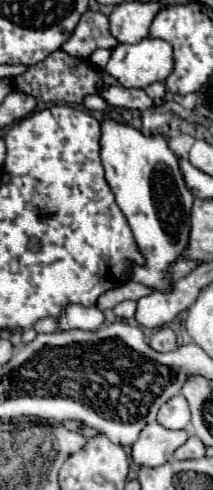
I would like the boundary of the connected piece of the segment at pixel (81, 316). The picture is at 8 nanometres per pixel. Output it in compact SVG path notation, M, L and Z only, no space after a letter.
M71 304L63 310L63 314L59 316L59 326L63 330L71 330L71 328L79 328L79 330L97 330L101 328L101 324L105 322L105 316L99 308L95 306L79 306L79 304Z

